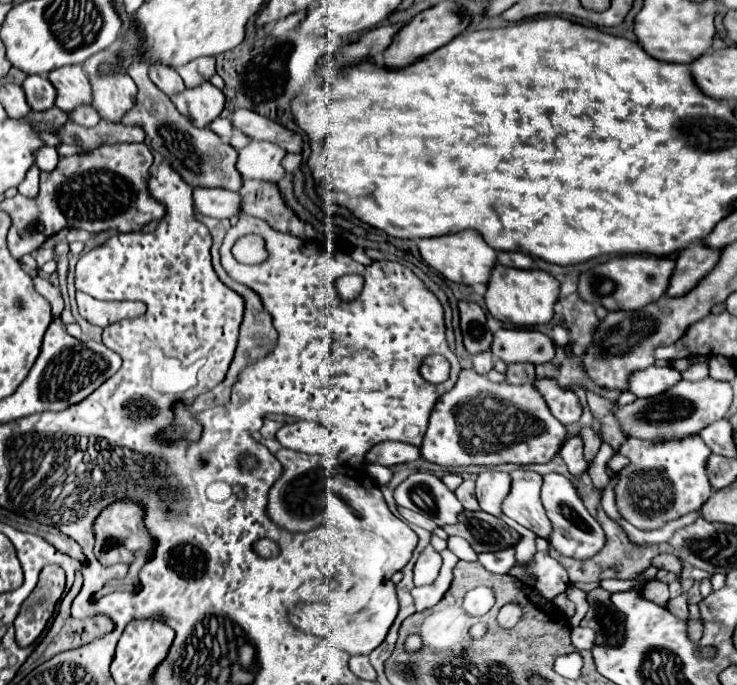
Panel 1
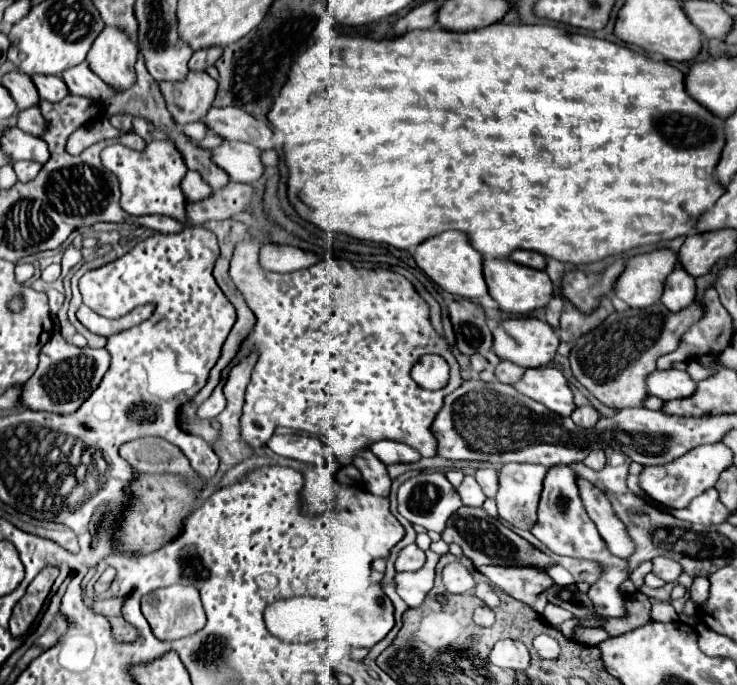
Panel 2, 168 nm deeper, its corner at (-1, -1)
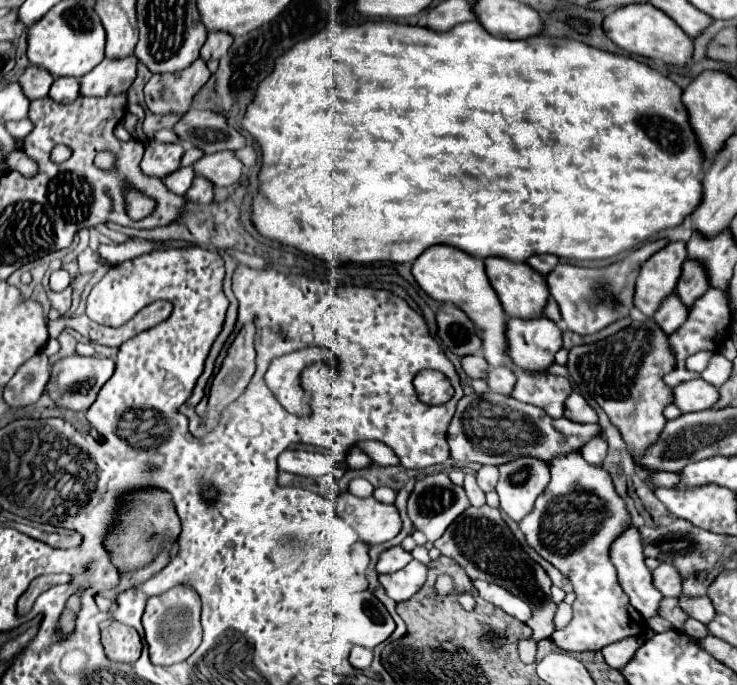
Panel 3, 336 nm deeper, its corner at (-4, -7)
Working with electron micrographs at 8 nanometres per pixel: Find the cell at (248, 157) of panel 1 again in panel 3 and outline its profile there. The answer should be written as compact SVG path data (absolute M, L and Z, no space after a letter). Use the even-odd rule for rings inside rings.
M215 152L199 158L193 164L197 176L203 176L213 186L231 186L241 178L243 164L233 156L233 152Z

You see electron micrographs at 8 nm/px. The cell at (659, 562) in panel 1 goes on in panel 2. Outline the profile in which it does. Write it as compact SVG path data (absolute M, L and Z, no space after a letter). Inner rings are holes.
M658 556L658 558L652 560L652 564L654 564L652 572L654 572L656 576L660 576L662 580L666 580L666 582L672 582L672 580L676 580L676 578L682 574L682 566L680 566L678 562L670 560L670 558Z

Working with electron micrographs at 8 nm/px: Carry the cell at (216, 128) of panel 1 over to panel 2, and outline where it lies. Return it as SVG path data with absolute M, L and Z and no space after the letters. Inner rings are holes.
M204 122L186 124L186 126L184 126L184 134L186 134L188 138L192 138L194 142L200 142L200 140L206 138L206 134L208 134L208 126L206 126Z

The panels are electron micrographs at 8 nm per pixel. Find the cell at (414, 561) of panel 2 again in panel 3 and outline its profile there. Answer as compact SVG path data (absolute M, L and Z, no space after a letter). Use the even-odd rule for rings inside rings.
M393 546L393 548L387 548L379 554L379 560L375 564L375 570L379 574L389 574L389 572L397 572L399 568L407 566L411 562L411 554L405 552L401 546Z

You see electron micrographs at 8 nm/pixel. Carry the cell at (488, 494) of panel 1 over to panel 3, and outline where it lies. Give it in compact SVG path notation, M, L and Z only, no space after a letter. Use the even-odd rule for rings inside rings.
M481 466L481 468L477 470L477 482L479 482L479 486L481 486L483 492L495 490L497 478L499 478L499 472L497 472L495 466Z

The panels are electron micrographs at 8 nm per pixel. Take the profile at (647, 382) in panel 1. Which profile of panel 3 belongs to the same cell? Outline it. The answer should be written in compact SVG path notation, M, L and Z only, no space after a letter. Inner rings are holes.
M703 378L679 384L675 386L673 392L675 392L675 404L681 408L681 412L709 410L719 400L719 388L705 382Z

